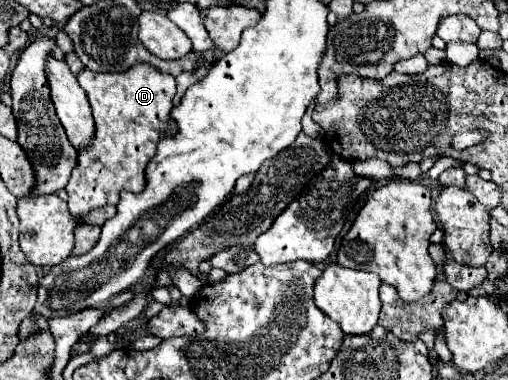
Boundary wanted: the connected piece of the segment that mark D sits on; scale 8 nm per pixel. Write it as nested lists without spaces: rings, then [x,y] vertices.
[[[140,63],[124,73],[92,73],[90,69],[82,69],[78,83],[88,95],[96,123],[92,141],[78,149],[78,165],[66,185],[70,213],[80,223],[80,217],[92,209],[116,205],[122,189],[132,193],[144,189],[144,169],[156,155],[158,137],[170,131],[176,81],[154,65]]]

